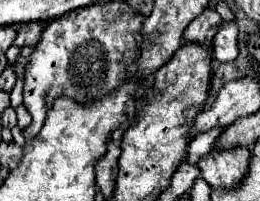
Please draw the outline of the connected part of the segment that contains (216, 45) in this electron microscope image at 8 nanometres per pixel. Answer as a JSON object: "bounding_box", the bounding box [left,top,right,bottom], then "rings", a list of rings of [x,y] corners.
{"bounding_box":[213,22,239,64],"rings":[[[223,22],[217,36],[213,38],[213,50],[215,50],[215,60],[225,64],[233,62],[239,54],[237,50],[237,26],[233,22]]]}

